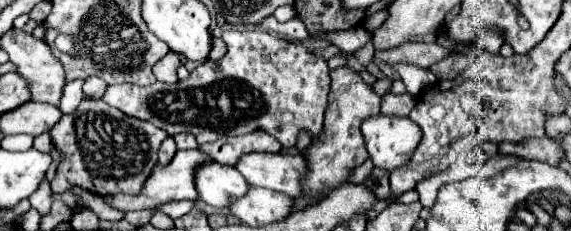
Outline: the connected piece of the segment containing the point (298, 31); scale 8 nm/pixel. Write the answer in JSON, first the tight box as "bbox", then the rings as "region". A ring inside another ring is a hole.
{"bbox":[262,16,308,42],"region":[[[268,16],[268,18],[262,22],[262,28],[272,30],[272,32],[278,32],[278,36],[284,36],[284,38],[294,40],[294,42],[302,42],[302,40],[308,38],[308,30],[306,30],[306,26],[302,24],[302,20],[298,20],[298,16],[294,16],[294,18],[288,20],[288,22],[278,22],[274,16]]]}

